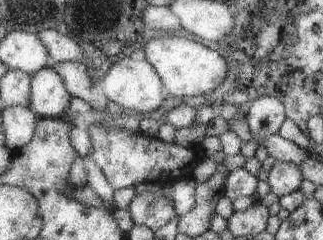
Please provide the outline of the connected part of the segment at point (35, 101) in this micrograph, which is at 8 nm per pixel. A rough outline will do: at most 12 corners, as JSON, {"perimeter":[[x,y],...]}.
{"perimeter":[[56,71],[30,74],[28,107],[60,117],[70,96]]}

